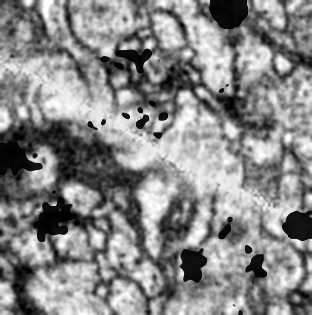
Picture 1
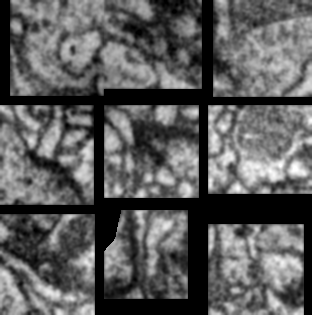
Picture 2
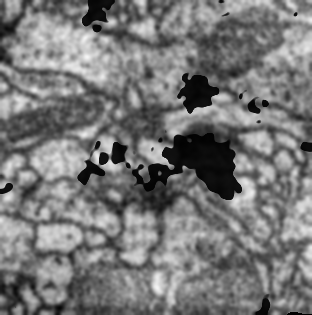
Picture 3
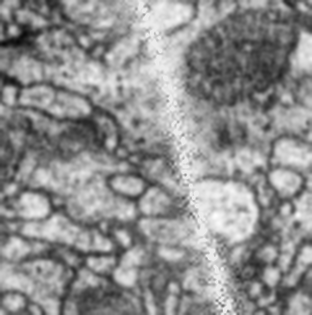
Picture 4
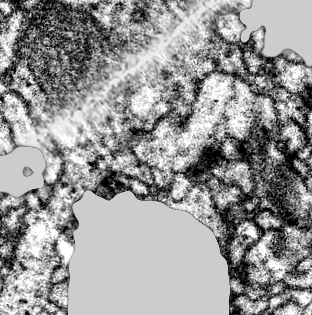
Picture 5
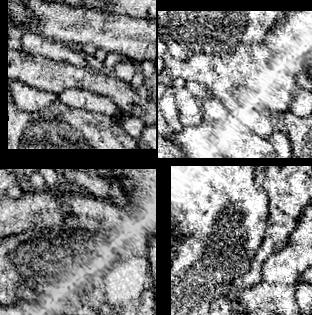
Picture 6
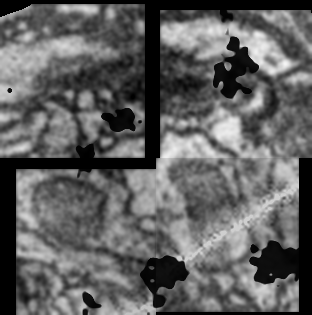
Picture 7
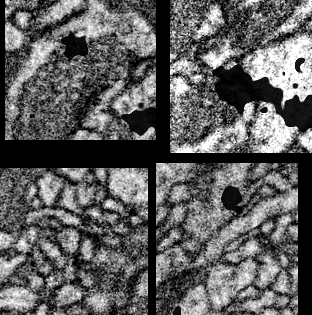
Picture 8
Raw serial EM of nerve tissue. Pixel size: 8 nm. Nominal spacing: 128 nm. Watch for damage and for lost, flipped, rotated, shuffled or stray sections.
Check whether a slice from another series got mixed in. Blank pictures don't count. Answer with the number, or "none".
none

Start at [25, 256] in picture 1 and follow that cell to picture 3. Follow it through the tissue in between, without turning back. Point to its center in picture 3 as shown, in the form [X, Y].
[11, 250]

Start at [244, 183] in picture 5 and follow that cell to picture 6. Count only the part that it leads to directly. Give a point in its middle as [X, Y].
[302, 107]

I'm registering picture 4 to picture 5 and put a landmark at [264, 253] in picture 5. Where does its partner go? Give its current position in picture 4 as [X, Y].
[82, 286]

